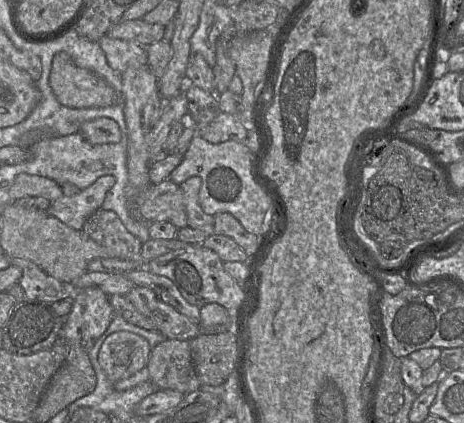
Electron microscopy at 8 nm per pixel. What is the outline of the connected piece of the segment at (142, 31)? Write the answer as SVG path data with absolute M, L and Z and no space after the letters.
M143 19L124 21L114 25L107 36L114 39L133 41L144 48L163 39L166 26L147 23Z

